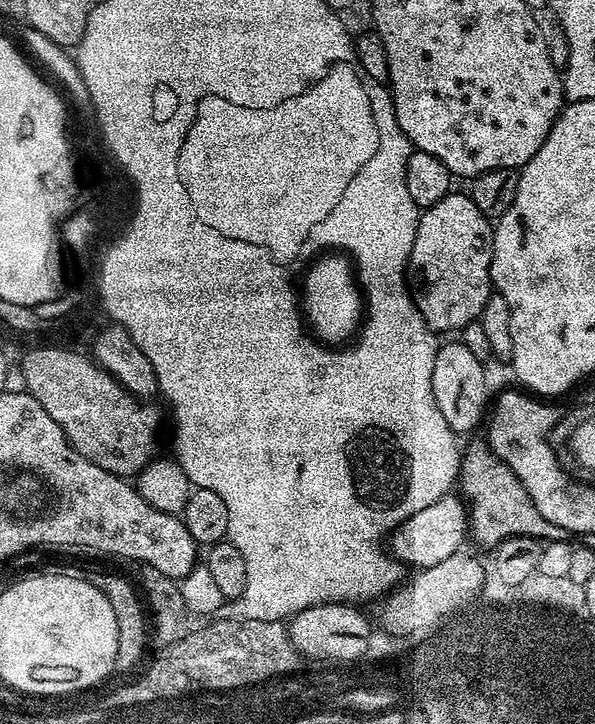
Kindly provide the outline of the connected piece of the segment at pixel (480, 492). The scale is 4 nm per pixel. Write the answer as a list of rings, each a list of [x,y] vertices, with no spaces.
[[[480,438],[463,445],[460,453],[458,492],[468,510],[471,539],[485,544],[488,550],[495,549],[498,544],[517,540],[519,536],[541,542],[553,540],[573,543],[574,535],[570,530],[554,526],[549,519],[542,518],[517,474],[491,449],[487,439]]]

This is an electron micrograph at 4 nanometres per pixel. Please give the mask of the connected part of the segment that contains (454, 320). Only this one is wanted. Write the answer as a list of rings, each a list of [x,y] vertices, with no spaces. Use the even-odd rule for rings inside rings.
[[[453,190],[442,202],[434,202],[434,206],[423,209],[418,222],[418,230],[414,234],[414,246],[410,250],[406,275],[410,285],[412,301],[427,322],[429,328],[437,334],[443,332],[459,333],[468,323],[479,321],[486,302],[494,294],[492,287],[492,234],[493,221],[487,220],[474,206],[471,195],[467,191]]]

